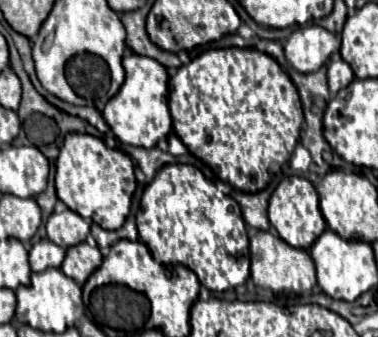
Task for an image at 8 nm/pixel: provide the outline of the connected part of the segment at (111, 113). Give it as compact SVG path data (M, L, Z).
M135 53L123 57L123 67L125 83L119 93L105 105L103 117L119 141L145 149L155 147L171 131L171 113L167 105L167 69L151 57L141 57Z

